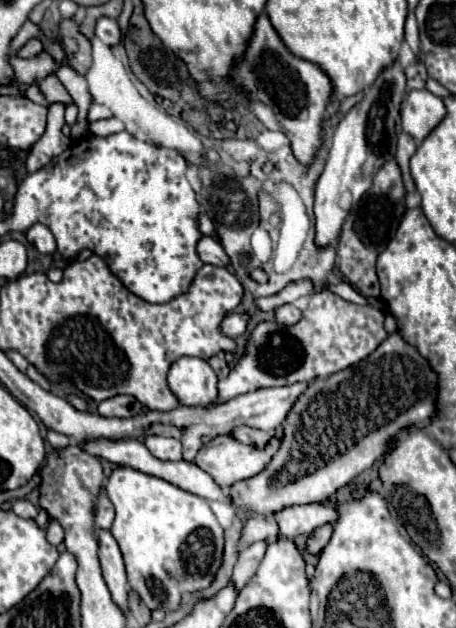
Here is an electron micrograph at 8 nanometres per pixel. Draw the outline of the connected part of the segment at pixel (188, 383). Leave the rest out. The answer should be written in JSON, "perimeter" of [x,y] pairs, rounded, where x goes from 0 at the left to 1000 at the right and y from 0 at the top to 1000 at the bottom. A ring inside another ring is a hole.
{"perimeter":[[[390,570],[368,592],[368,615],[404,646],[452,646],[478,631],[478,599],[443,570]]]}

